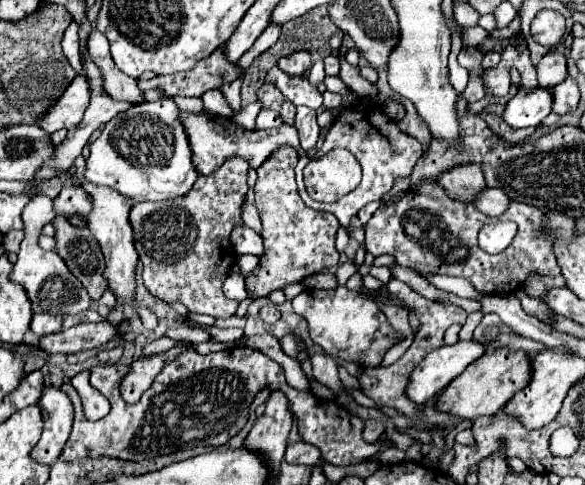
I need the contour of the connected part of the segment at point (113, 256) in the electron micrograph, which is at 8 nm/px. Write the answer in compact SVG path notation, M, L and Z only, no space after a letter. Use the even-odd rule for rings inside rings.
M80 155L75 159L76 175L81 181L85 191L89 193L91 201L93 201L93 209L87 215L89 219L89 231L93 233L93 237L97 239L103 255L105 255L105 279L109 283L109 289L115 293L117 303L119 305L133 305L133 295L135 295L135 267L137 267L137 251L133 245L133 227L129 223L129 211L133 207L133 201L129 201L129 197L123 197L121 193L109 189L109 187L101 187L101 185L91 185L85 177L84 171L86 167L86 159Z

